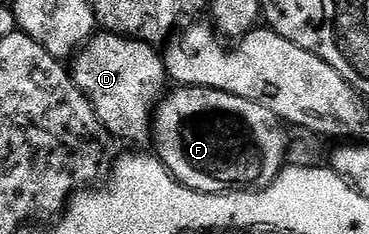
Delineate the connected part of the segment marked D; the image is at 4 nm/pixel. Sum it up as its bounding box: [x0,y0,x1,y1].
[70,33,169,143]

